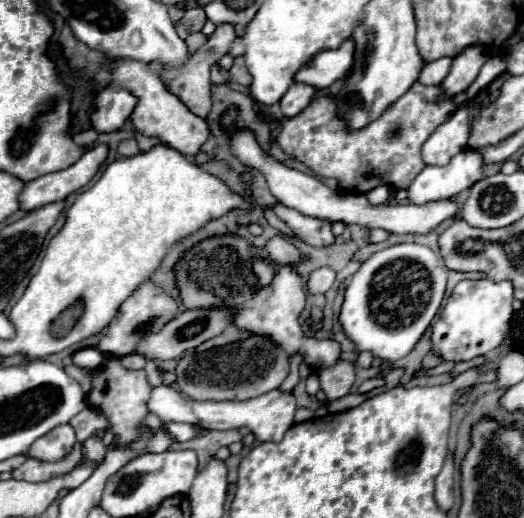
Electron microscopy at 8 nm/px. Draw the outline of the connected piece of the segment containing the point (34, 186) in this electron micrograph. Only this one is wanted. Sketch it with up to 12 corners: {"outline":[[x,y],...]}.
{"outline":[[99,143],[71,167],[25,183],[21,209],[39,209],[79,191],[109,155]]}

